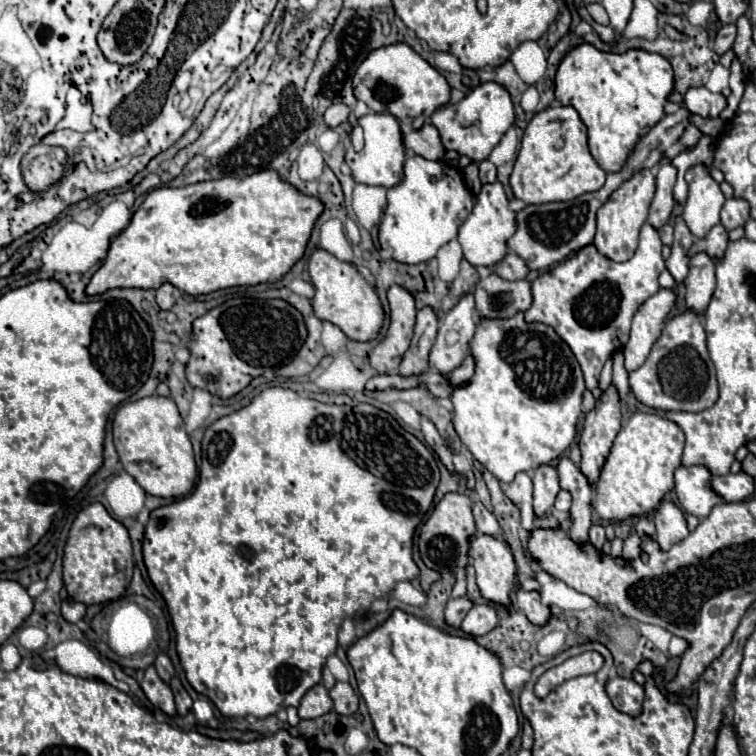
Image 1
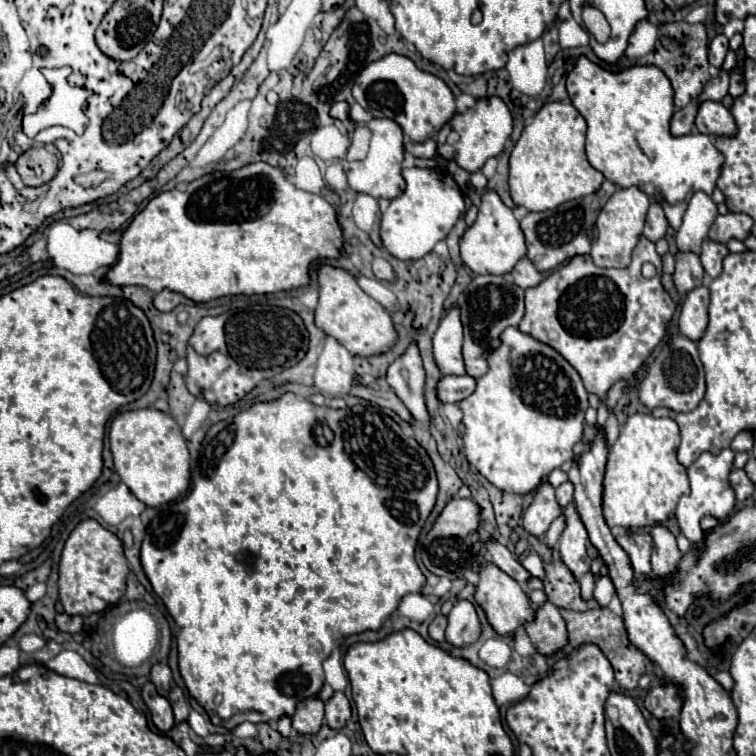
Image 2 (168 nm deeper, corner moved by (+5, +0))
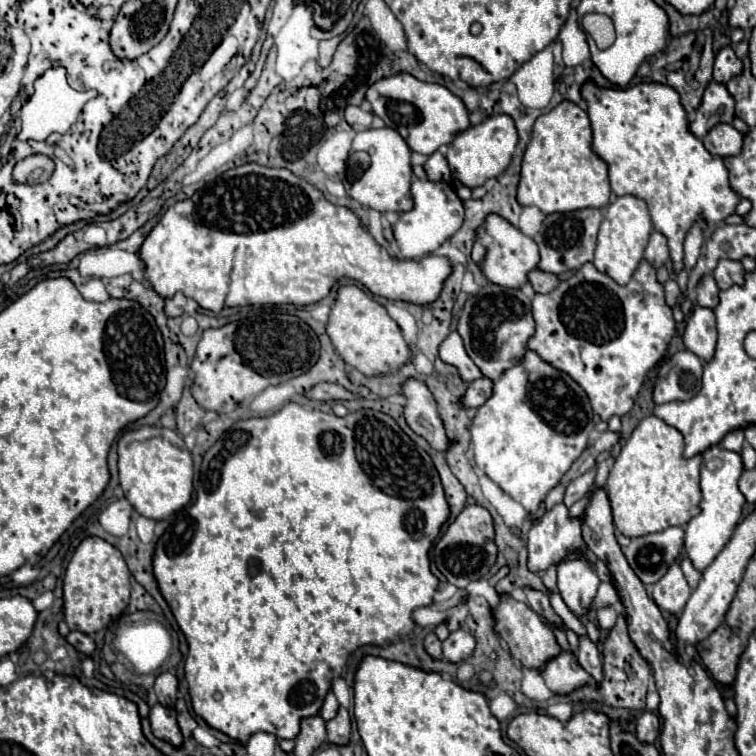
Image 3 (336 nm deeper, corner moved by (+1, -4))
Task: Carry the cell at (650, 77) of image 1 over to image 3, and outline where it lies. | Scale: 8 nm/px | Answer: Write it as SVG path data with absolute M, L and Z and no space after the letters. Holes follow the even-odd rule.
M587 80L581 88L581 96L587 102L587 114L591 118L593 152L605 160L609 168L611 190L617 196L633 194L647 200L653 226L667 236L671 260L675 272L679 272L683 268L683 240L693 222L697 218L705 218L707 226L713 226L715 222L721 222L733 214L733 208L739 202L739 196L729 186L729 172L723 164L723 158L711 154L703 142L689 132L679 94L671 86L641 82L631 88L599 88L595 82Z

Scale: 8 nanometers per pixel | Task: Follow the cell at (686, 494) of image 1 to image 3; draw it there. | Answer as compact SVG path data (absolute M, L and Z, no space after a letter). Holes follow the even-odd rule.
M713 446L713 450L703 452L701 462L701 502L699 502L699 514L693 516L685 526L685 550L691 558L693 566L697 570L705 570L715 556L723 550L723 546L729 542L739 518L741 518L745 496L737 488L737 480L743 472L741 454Z

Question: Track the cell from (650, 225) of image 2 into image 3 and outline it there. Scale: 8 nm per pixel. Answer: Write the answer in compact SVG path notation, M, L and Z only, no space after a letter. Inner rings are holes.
M653 230L651 236L649 236L649 244L645 248L645 260L651 262L655 268L659 268L659 266L663 266L667 262L667 258L669 258L667 238L661 232Z

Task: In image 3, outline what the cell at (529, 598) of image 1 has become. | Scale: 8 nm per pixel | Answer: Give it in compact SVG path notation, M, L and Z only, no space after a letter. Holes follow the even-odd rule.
M561 650L545 664L541 674L549 690L555 694L569 694L591 680L591 676L579 666L575 650Z

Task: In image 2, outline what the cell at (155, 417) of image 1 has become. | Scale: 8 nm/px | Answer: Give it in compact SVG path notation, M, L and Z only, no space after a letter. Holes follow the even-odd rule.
M155 408L127 410L116 415L109 426L114 470L131 494L145 506L161 506L187 493L190 484L190 454L181 428L169 414Z

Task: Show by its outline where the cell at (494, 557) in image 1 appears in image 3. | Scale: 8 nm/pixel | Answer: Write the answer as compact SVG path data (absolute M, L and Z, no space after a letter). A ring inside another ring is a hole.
M499 594L499 604L493 608L491 614L495 620L495 634L507 642L513 658L519 660L525 668L541 670L547 660L551 660L561 652L551 628L541 620L541 616L535 614L525 602L515 600L511 594Z

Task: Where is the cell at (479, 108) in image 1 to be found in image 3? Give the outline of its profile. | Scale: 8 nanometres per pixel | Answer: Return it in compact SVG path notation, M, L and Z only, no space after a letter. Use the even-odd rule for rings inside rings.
M493 114L477 126L469 126L447 146L447 162L453 176L467 188L483 186L487 178L497 178L511 162L511 156L517 146L517 128L511 116Z

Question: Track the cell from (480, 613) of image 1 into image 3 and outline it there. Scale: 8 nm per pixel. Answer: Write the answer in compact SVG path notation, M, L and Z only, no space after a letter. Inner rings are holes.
M463 628L451 632L449 638L443 640L443 656L451 662L463 662L473 654L473 650L475 650L475 638Z

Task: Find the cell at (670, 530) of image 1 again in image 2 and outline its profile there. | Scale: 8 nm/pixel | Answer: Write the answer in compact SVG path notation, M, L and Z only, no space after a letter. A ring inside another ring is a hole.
M655 526L651 530L651 536L655 540L651 564L653 564L653 576L665 578L677 574L677 566L681 560L681 552L677 548L675 536L665 526Z

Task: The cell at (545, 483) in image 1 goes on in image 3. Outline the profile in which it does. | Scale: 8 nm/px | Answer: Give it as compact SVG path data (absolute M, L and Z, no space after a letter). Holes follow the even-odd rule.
M555 504L537 524L533 524L527 534L529 570L541 572L549 564L559 564L567 552L575 548L585 548L581 524L569 518L569 512L563 504Z

